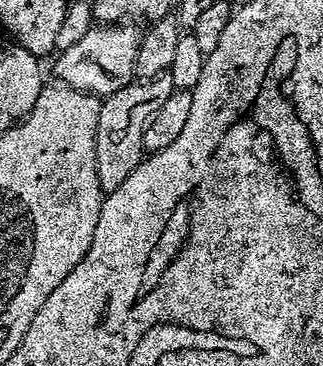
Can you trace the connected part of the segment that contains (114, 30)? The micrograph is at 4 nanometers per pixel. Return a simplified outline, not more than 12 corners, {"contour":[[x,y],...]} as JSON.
{"contour":[[97,23],[55,58],[60,84],[100,98],[134,80],[144,30]]}

